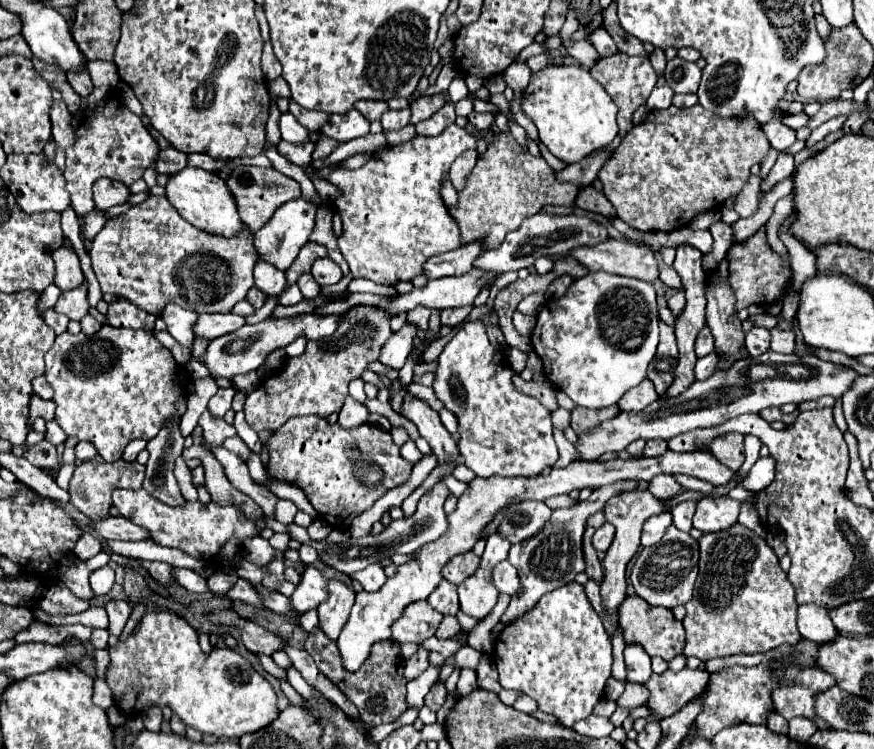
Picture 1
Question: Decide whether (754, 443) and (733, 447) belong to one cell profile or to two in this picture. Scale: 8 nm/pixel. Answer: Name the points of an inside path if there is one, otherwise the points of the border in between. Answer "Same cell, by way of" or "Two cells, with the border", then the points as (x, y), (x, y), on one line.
Two cells, with the border (739, 471), (741, 469), (741, 466), (744, 464), (746, 458), (746, 454), (744, 451), (744, 435)

